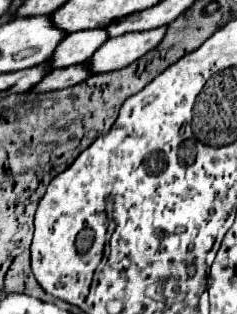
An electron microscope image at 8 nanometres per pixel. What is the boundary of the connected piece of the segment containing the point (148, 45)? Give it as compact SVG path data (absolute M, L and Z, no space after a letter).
M167 26L155 28L151 32L133 32L127 36L109 38L103 44L103 48L99 48L99 52L95 52L87 60L89 72L103 74L103 72L113 72L113 70L129 66L131 62L135 62L137 58L147 54L151 48L155 48L155 44L159 44L165 28Z

